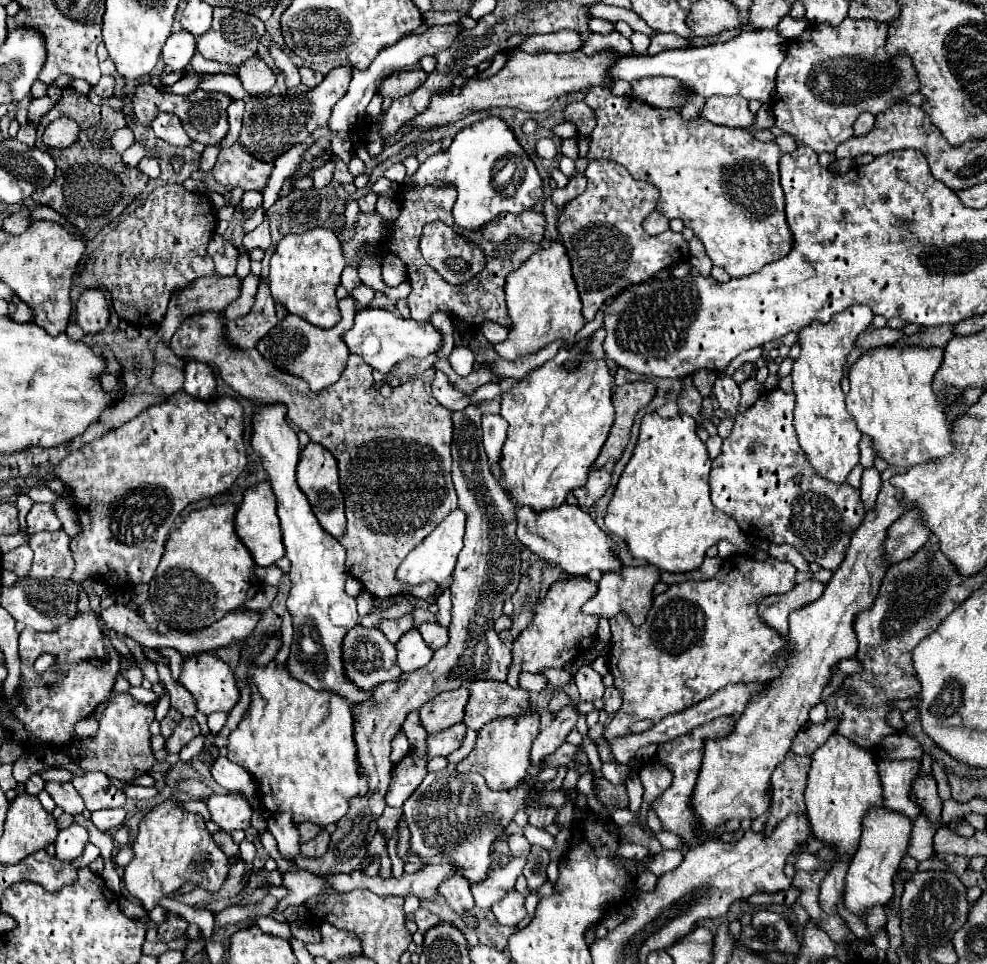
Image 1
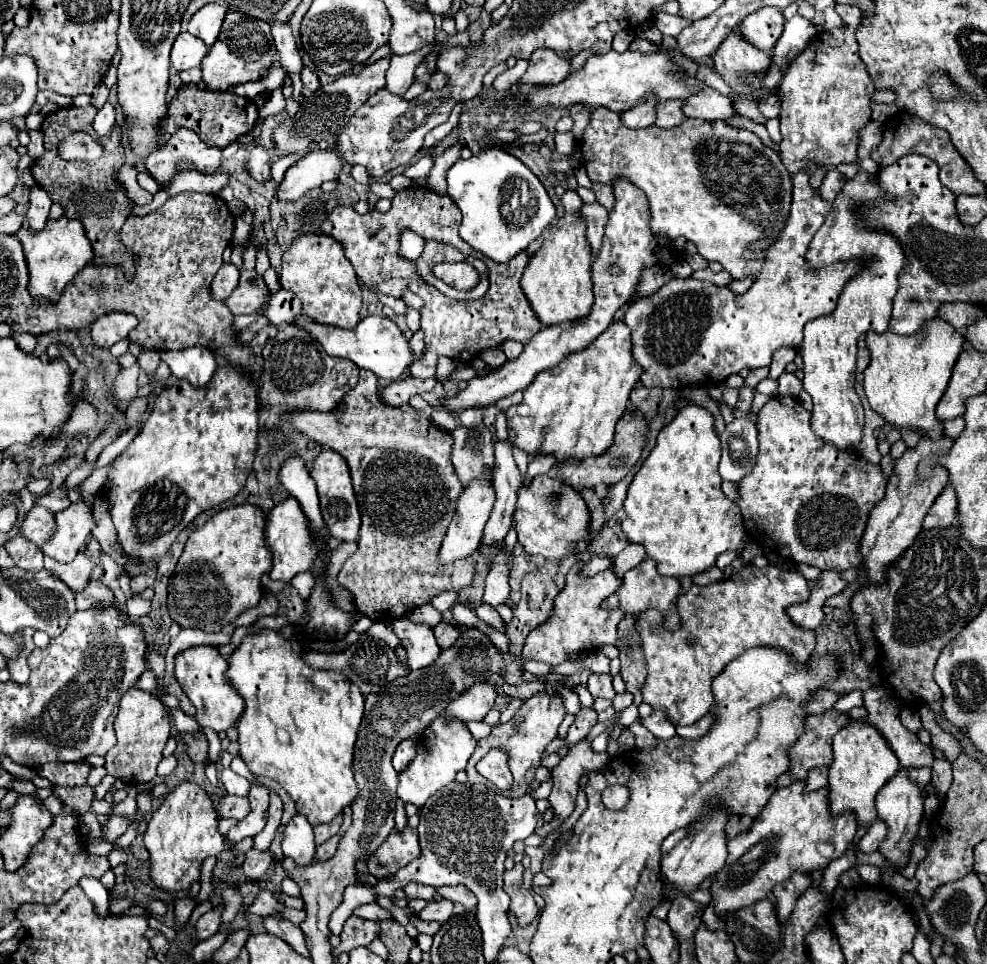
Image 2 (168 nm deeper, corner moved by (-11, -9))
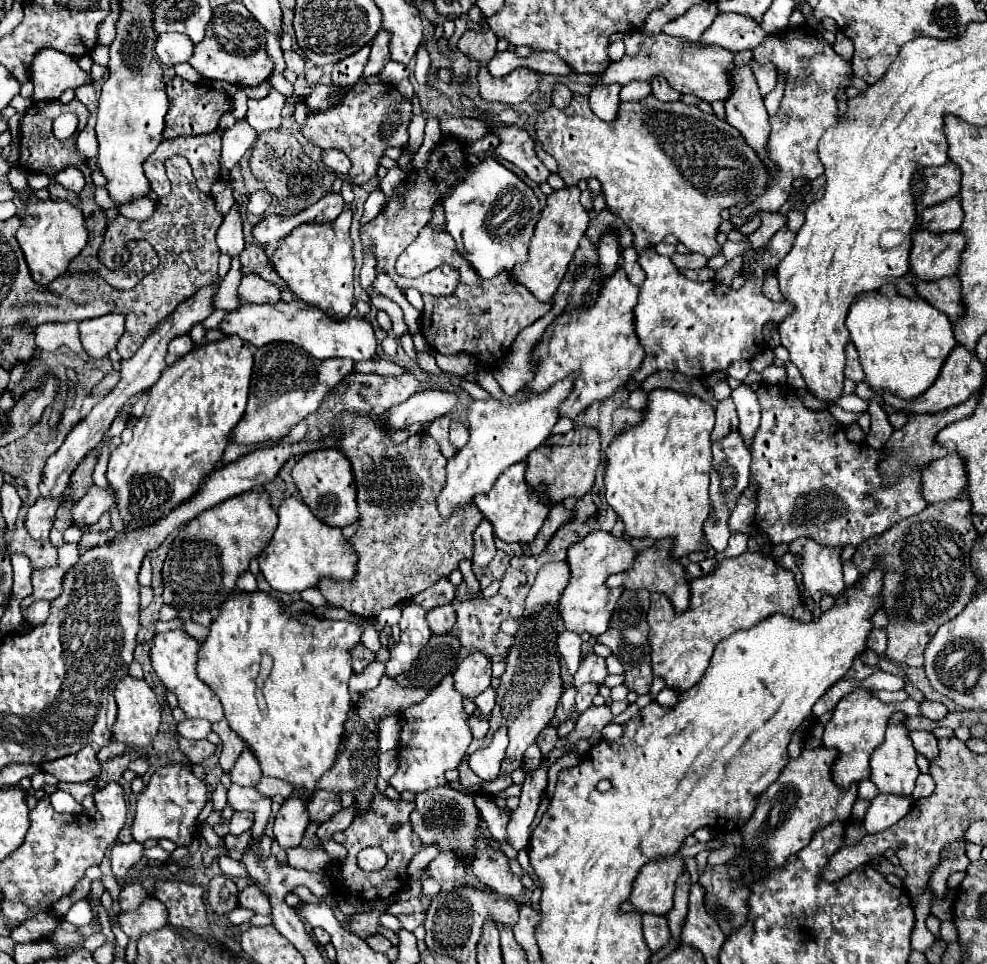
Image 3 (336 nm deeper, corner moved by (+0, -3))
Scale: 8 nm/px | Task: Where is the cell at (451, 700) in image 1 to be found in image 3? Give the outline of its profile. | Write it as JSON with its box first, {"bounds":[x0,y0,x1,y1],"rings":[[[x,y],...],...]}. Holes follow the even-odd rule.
{"bounds":[453,651,491,699],"rings":[[[473,651],[459,663],[453,679],[457,691],[461,691],[465,697],[475,699],[491,683],[491,659],[481,651]]]}

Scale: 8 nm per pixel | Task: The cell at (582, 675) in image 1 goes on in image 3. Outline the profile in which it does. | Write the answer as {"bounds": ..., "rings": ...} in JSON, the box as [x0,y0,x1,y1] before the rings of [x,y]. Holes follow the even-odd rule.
{"bounds":[573,655,607,687],"rings":[[[589,655],[587,659],[581,661],[579,665],[579,671],[575,673],[573,677],[573,685],[575,687],[581,687],[583,683],[603,683],[603,679],[607,677],[607,665],[605,665],[605,659],[599,657],[599,655]]]}

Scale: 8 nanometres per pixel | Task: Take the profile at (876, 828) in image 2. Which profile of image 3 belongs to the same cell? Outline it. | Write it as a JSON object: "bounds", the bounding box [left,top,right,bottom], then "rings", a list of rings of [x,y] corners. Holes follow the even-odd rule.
{"bounds":[863,793,913,833],"rings":[[[879,793],[863,819],[863,825],[867,833],[881,833],[895,825],[899,819],[903,819],[913,805],[913,797],[885,797],[885,793]]]}

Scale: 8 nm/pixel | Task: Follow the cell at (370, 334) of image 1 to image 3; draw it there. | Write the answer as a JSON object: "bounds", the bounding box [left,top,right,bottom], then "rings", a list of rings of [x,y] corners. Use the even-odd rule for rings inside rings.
{"bounds":[219,301,377,361],"rings":[[[279,301],[279,303],[265,303],[265,305],[253,305],[253,303],[241,303],[237,309],[229,311],[223,321],[219,323],[219,329],[225,335],[239,335],[241,339],[249,341],[255,347],[283,341],[283,343],[293,343],[307,353],[311,353],[317,359],[331,359],[331,357],[349,357],[355,361],[369,361],[375,357],[377,349],[377,339],[373,333],[373,327],[365,319],[343,319],[335,321],[329,319],[321,309],[307,305],[305,301]]]}

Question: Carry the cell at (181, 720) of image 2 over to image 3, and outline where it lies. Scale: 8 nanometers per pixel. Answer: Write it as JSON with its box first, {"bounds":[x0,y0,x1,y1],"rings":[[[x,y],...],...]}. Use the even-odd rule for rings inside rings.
{"bounds":[177,719,211,739],"rings":[[[185,719],[177,725],[177,731],[185,739],[205,739],[207,733],[211,733],[211,723],[201,719]]]}

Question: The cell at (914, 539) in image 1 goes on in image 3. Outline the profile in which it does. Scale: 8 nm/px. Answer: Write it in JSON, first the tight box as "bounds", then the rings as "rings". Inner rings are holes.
{"bounds":[923,453,967,503],"rings":[[[947,453],[945,457],[931,461],[923,471],[923,497],[927,503],[939,503],[959,499],[967,485],[965,461],[959,453]]]}

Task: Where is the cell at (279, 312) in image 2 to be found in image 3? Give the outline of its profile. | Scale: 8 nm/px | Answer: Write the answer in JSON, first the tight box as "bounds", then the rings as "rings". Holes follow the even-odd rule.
{"bounds":[201,309,227,329],"rings":[[[221,309],[215,310],[210,316],[201,322],[201,325],[205,329],[219,329],[219,323],[226,314],[227,311],[223,311]]]}

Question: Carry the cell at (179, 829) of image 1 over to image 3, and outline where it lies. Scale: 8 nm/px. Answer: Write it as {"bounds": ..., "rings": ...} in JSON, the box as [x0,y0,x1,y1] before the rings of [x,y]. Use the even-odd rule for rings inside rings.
{"bounds":[133,763,207,845],"rings":[[[169,763],[157,769],[149,785],[139,793],[137,799],[137,813],[133,821],[133,839],[145,843],[147,839],[171,839],[177,845],[191,845],[193,839],[193,825],[197,815],[207,805],[207,783],[193,775],[189,765],[183,763]]]}

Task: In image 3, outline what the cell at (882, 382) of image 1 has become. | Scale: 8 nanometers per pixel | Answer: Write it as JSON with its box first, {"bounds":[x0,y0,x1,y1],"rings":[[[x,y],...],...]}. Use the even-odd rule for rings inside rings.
{"bounds":[847,293,957,399],"rings":[[[861,293],[849,307],[847,329],[859,351],[867,385],[877,391],[891,391],[903,399],[913,399],[925,393],[951,349],[957,345],[949,317],[929,305],[925,299],[909,299],[899,293]]]}

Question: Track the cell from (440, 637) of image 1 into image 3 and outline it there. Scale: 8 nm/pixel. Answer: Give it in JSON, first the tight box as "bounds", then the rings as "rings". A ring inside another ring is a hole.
{"bounds":[427,605,455,635],"rings":[[[453,605],[435,607],[435,609],[427,611],[427,621],[429,621],[429,627],[435,635],[449,633],[455,625],[455,607]]]}

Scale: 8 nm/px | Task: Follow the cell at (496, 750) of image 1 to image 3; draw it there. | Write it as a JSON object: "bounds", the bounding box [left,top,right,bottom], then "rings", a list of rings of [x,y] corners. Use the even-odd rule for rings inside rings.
{"bounds":[458,605,563,795],"rings":[[[545,605],[539,613],[531,615],[531,617],[525,617],[521,623],[519,623],[519,631],[515,633],[515,639],[513,639],[513,645],[509,647],[509,657],[505,659],[505,673],[501,675],[501,685],[497,689],[497,697],[495,697],[495,707],[491,711],[491,717],[489,717],[489,729],[485,739],[476,740],[473,739],[472,742],[475,742],[475,746],[484,746],[486,745],[486,740],[488,736],[493,735],[501,725],[507,725],[509,729],[509,749],[505,753],[505,759],[501,763],[501,773],[497,775],[497,779],[493,781],[483,781],[479,778],[467,765],[467,761],[463,759],[463,763],[459,765],[458,771],[461,773],[461,785],[469,787],[471,791],[475,793],[485,793],[485,795],[495,795],[503,789],[507,789],[511,785],[511,771],[519,769],[521,763],[523,763],[523,753],[525,749],[535,743],[537,735],[549,725],[549,721],[553,719],[555,715],[555,707],[563,695],[563,681],[561,681],[561,665],[559,665],[559,653],[557,653],[557,635],[559,635],[559,627],[561,625],[561,617],[557,617],[557,605]]]}

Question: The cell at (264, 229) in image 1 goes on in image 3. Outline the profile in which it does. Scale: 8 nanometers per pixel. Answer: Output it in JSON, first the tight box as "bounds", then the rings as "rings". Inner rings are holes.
{"bounds":[213,259,241,311],"rings":[[[231,259],[231,269],[229,269],[227,277],[221,279],[221,285],[219,285],[219,289],[215,293],[215,299],[213,299],[213,307],[215,309],[233,311],[239,305],[239,299],[237,299],[239,281],[241,281],[241,265],[239,265],[239,259]]]}

